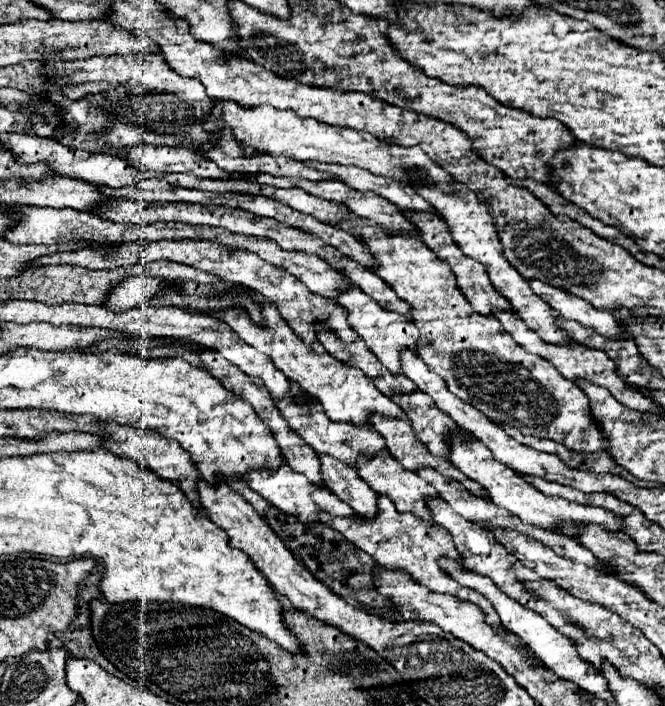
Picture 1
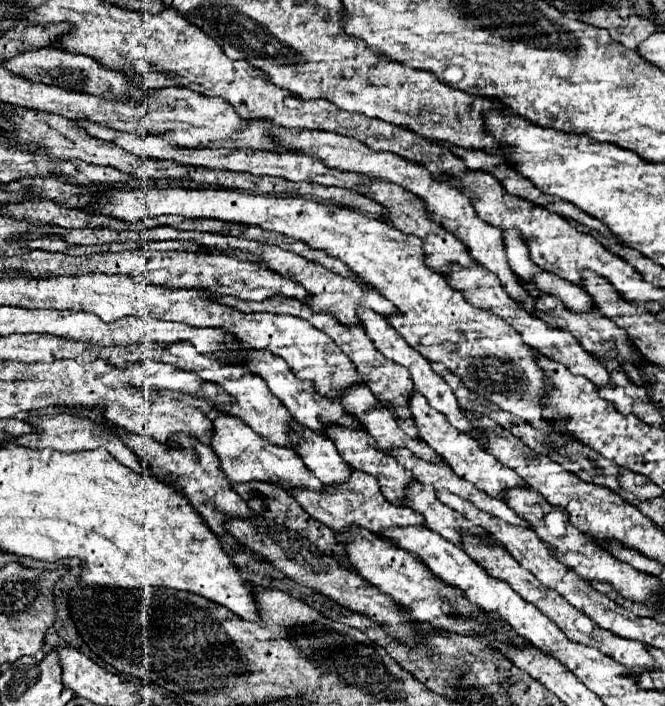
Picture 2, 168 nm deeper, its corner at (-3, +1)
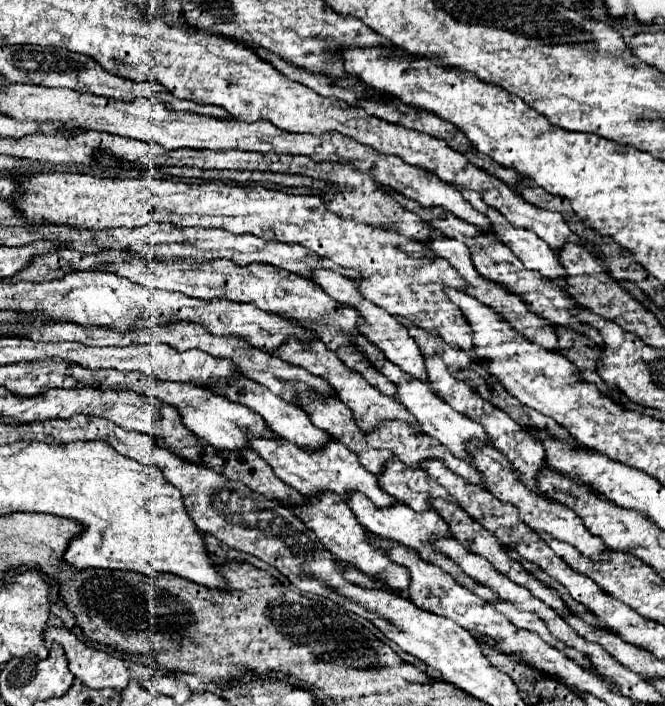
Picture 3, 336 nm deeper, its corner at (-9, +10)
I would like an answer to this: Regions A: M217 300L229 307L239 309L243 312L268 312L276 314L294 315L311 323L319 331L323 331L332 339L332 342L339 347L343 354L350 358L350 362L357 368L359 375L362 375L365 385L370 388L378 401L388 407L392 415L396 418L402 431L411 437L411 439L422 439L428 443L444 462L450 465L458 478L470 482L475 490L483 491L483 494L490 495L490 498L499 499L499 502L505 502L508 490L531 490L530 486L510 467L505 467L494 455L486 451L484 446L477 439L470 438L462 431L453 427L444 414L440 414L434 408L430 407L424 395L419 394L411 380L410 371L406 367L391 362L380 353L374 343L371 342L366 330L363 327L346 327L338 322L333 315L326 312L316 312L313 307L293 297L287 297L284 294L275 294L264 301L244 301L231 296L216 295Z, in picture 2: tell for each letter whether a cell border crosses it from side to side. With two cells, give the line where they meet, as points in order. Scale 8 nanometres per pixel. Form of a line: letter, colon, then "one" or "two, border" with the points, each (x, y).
A: two, border (416, 390), (409, 397), (409, 409), (419, 437)

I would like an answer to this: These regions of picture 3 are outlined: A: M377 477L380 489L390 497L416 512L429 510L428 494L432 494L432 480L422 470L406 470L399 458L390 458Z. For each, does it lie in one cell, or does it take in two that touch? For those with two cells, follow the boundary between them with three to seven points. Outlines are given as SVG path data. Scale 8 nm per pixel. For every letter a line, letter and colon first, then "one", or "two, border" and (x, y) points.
A: one

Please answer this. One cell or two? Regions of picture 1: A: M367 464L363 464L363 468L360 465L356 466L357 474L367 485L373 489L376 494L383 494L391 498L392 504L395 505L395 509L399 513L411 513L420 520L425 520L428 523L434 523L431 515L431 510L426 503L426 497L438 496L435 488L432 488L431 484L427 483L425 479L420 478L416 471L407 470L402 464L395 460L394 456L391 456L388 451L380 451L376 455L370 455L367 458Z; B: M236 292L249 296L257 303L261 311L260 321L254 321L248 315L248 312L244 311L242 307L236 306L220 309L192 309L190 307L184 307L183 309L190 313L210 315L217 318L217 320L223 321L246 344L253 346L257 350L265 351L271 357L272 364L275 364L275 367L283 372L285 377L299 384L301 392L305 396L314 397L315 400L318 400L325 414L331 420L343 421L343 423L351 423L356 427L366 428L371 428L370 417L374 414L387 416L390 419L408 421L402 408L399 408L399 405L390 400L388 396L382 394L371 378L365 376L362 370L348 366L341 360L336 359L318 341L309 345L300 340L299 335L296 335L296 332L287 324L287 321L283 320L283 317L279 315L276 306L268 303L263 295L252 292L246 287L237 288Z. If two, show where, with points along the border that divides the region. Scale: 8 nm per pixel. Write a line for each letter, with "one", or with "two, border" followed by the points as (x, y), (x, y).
A: one
B: one

